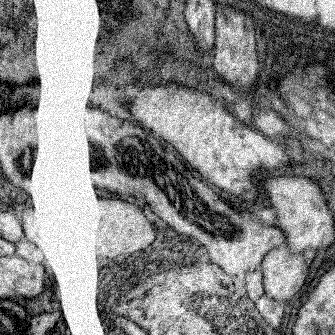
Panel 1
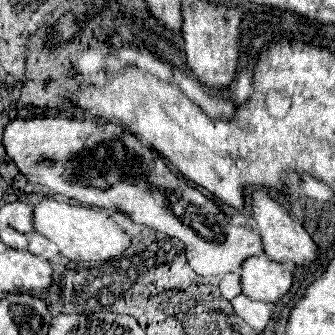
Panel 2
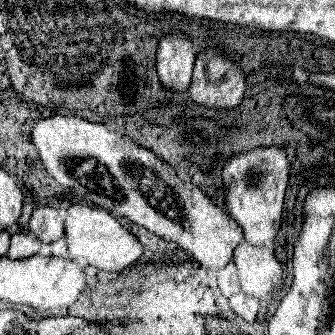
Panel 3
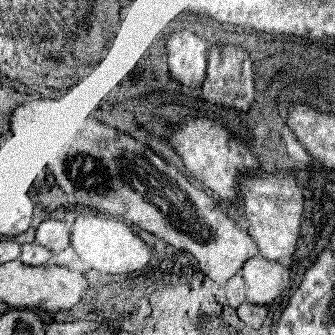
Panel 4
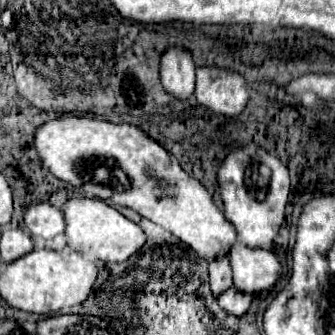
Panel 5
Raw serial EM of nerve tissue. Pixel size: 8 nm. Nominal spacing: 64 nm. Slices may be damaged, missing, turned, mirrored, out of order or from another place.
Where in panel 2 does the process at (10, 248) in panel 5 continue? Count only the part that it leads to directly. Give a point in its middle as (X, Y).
(16, 240)

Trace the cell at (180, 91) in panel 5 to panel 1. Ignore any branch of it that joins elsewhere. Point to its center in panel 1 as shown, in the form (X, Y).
(201, 12)

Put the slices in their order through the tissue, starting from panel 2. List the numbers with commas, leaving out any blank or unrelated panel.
2, 1, 4, 3, 5

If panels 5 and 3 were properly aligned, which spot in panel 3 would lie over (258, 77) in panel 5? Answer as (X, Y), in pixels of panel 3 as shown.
(258, 76)

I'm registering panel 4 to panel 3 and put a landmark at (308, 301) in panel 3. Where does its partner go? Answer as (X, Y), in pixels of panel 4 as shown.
(311, 297)

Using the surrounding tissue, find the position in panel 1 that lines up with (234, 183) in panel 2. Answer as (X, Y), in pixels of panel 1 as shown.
(250, 179)

